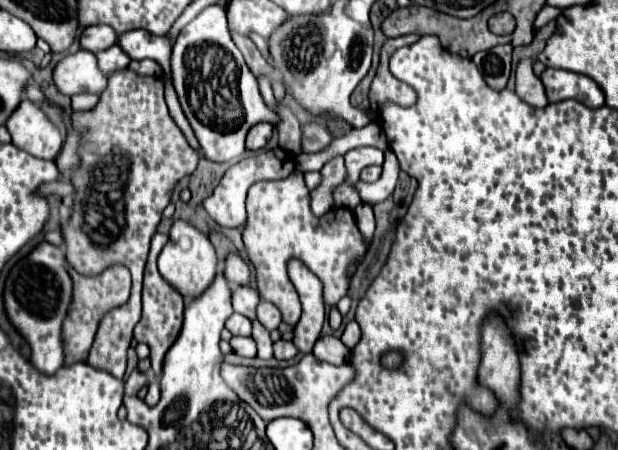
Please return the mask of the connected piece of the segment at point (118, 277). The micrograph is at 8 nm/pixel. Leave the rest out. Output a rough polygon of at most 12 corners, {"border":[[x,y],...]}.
{"border":[[68,268],[64,366],[86,362],[100,318],[130,296],[130,272]]}

